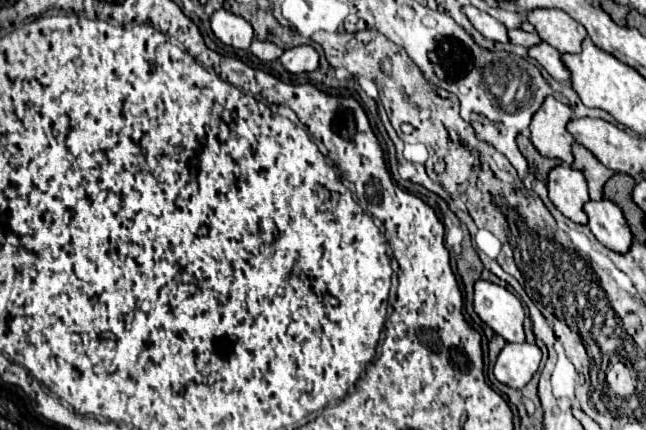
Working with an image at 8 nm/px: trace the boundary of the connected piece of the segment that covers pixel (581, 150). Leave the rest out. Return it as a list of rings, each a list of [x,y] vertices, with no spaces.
[[[573,144],[573,168],[575,170],[581,170],[587,178],[587,184],[589,184],[589,196],[591,200],[601,200],[603,198],[603,184],[615,174],[613,170],[605,168],[585,146],[581,144]]]

